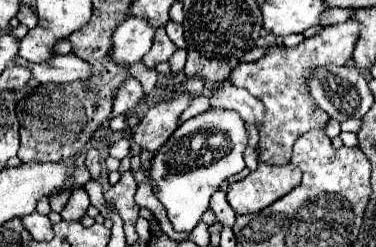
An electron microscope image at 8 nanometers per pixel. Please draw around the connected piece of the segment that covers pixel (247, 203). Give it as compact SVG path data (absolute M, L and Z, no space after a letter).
M258 162L254 172L228 186L228 204L236 214L252 214L286 196L300 180L302 172L294 164L268 166L266 162Z

